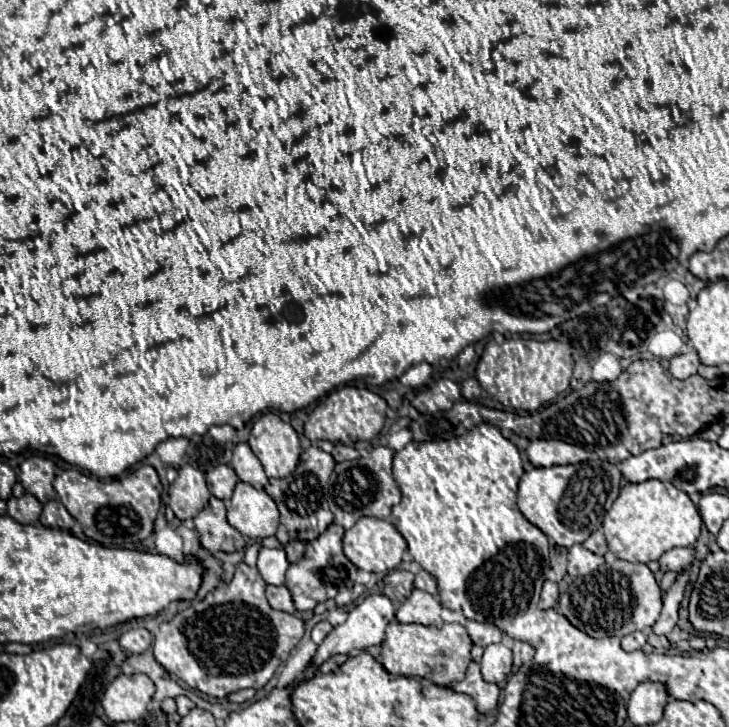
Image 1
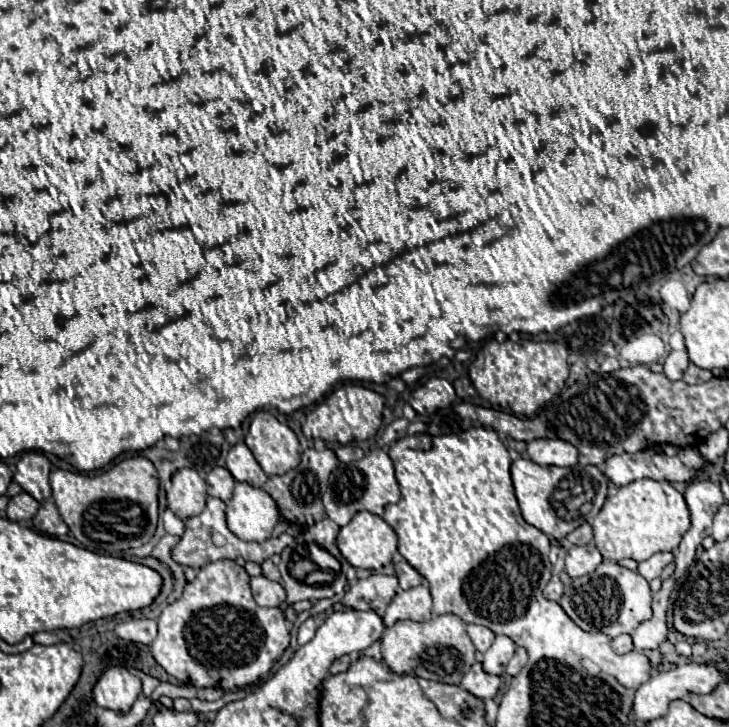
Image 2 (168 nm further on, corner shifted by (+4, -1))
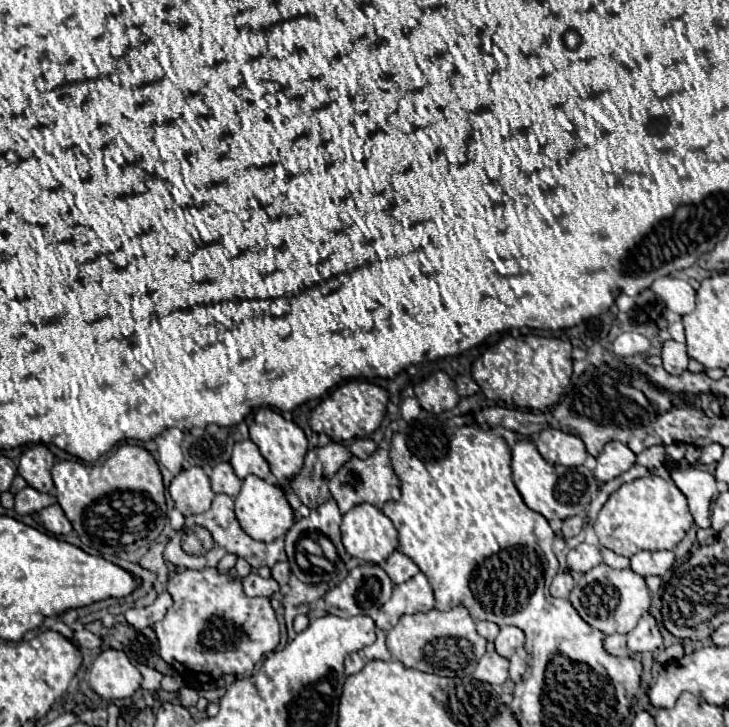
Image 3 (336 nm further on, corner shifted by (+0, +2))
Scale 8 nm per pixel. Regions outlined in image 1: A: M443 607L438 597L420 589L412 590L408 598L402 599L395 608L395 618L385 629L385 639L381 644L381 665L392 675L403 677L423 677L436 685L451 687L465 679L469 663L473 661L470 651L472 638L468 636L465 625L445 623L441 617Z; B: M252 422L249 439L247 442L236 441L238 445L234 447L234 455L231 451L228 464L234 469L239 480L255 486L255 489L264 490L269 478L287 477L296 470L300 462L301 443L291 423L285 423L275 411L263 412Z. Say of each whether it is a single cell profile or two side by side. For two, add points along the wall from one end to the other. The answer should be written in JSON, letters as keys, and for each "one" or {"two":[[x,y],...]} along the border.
{"A":{"two":[[394,619],[403,623],[417,622],[426,625],[440,625],[444,623]]},"B":{"two":[[247,442],[263,471],[269,477]]}}

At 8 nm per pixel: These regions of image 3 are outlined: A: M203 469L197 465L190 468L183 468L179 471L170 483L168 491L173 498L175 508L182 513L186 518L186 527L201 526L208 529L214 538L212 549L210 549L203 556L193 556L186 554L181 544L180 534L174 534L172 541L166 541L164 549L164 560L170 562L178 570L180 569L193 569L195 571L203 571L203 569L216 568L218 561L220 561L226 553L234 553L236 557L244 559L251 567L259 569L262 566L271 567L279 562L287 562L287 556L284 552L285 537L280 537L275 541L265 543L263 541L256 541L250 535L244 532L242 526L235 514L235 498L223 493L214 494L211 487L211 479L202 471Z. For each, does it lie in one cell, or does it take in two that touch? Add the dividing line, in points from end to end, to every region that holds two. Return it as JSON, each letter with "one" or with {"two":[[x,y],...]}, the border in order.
{"A":{"two":[[215,494],[204,512],[189,514],[185,517]]}}

